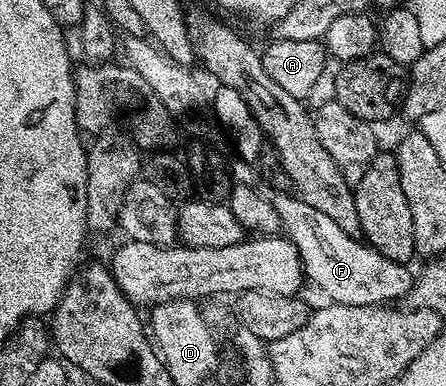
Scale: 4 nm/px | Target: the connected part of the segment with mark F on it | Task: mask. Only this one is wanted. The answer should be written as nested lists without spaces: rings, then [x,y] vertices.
[[[268,193],[268,199],[280,216],[281,227],[301,258],[301,267],[309,279],[339,305],[389,304],[408,297],[413,288],[414,273],[408,265],[396,263],[379,254],[356,236],[344,233],[327,214],[308,206],[294,193]]]

